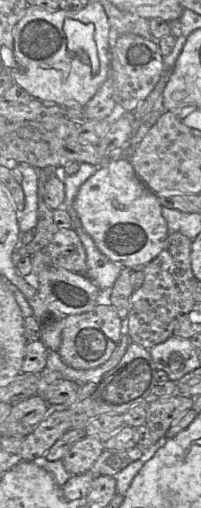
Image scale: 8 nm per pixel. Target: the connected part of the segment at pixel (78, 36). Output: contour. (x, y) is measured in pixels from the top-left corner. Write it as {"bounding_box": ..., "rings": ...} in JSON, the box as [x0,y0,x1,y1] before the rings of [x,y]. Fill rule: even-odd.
{"bounding_box":[63,18,99,73],"rings":[[[71,18],[64,21],[63,31],[67,38],[68,50],[86,52],[90,60],[92,73],[97,73],[99,70],[99,59],[94,38],[95,26],[93,24],[84,24]]]}

